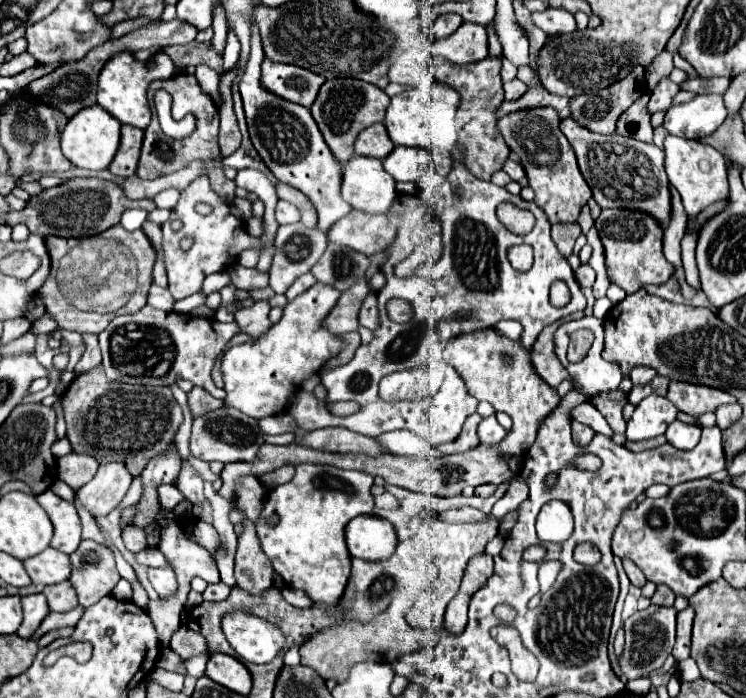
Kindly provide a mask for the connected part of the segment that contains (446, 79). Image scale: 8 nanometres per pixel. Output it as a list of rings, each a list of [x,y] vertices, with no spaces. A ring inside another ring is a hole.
[[[432,54],[432,72],[436,80],[452,86],[460,94],[460,106],[456,114],[458,144],[462,146],[462,164],[480,180],[490,180],[490,176],[502,168],[510,150],[496,130],[496,108],[504,100],[504,88],[500,80],[500,58],[486,58],[472,64],[452,64],[446,58]]]

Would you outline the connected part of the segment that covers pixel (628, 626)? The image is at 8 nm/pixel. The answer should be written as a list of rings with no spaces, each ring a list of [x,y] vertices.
[[[650,604],[646,610],[638,610],[628,620],[624,620],[624,632],[626,632],[626,646],[624,646],[624,656],[620,658],[624,676],[626,678],[648,676],[650,672],[660,670],[664,660],[672,652],[676,636],[676,608]]]

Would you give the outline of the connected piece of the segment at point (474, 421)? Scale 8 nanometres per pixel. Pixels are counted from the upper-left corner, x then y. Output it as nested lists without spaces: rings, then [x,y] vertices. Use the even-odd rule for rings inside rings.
[[[472,414],[466,422],[464,422],[464,428],[460,432],[460,436],[454,440],[454,442],[448,442],[448,444],[440,444],[438,450],[442,454],[454,454],[454,452],[466,452],[470,448],[476,448],[480,444],[478,440],[478,434],[476,434],[476,428],[480,424],[482,416],[480,414]]]

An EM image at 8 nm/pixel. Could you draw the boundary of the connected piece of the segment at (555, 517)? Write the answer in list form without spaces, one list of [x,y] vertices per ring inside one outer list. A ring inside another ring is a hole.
[[[550,500],[538,514],[536,532],[544,542],[562,542],[574,530],[570,508],[560,500]]]

